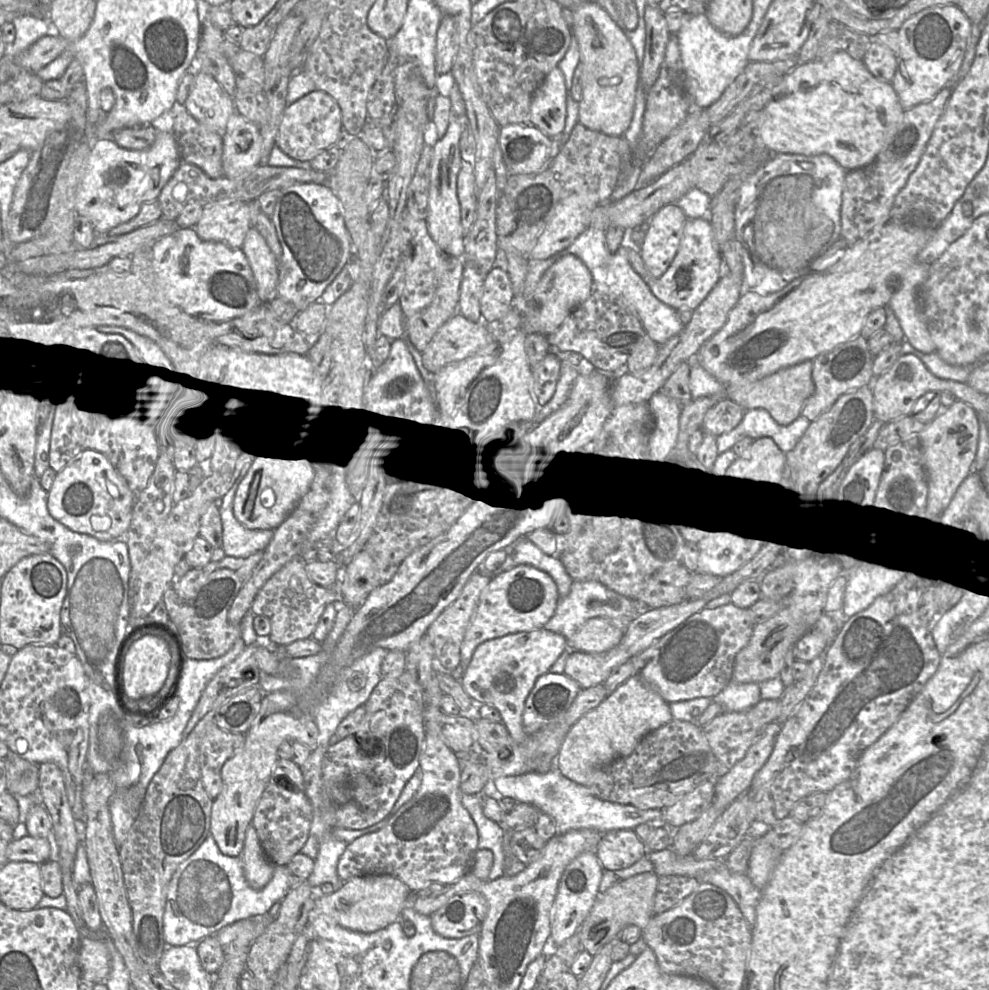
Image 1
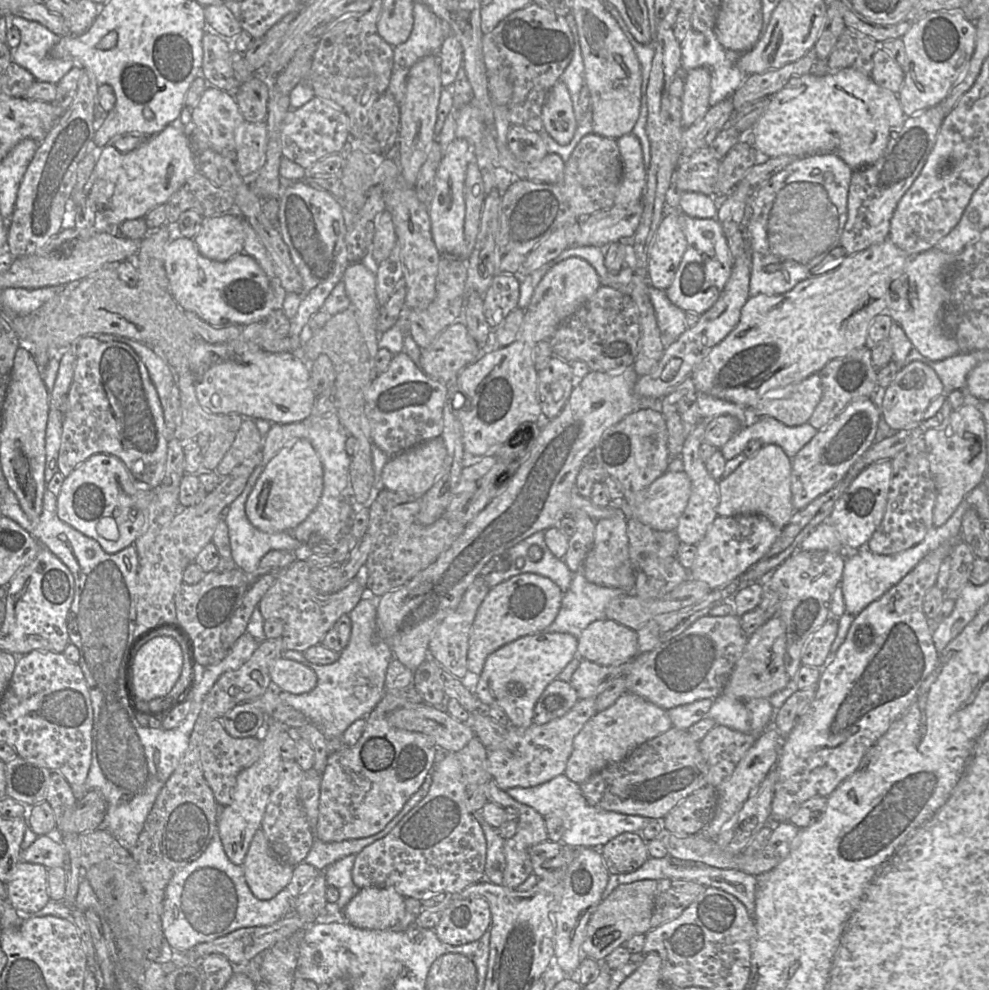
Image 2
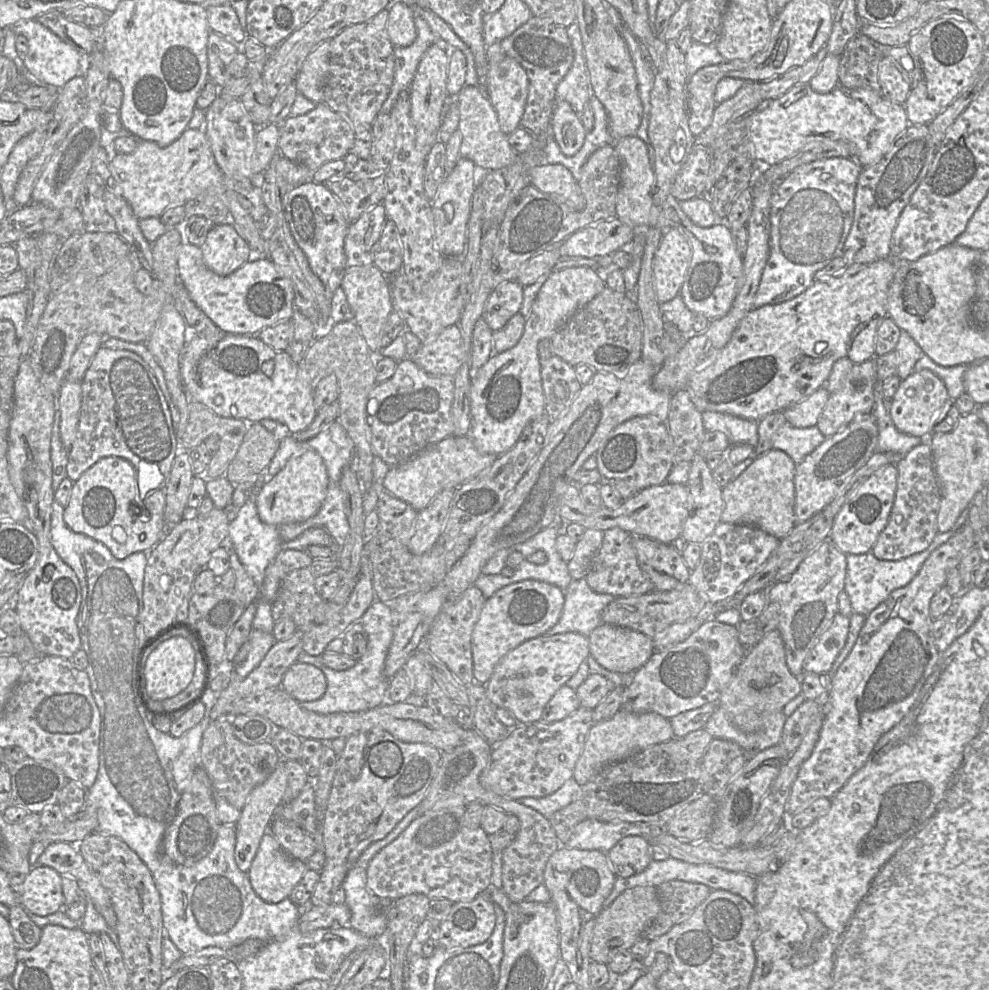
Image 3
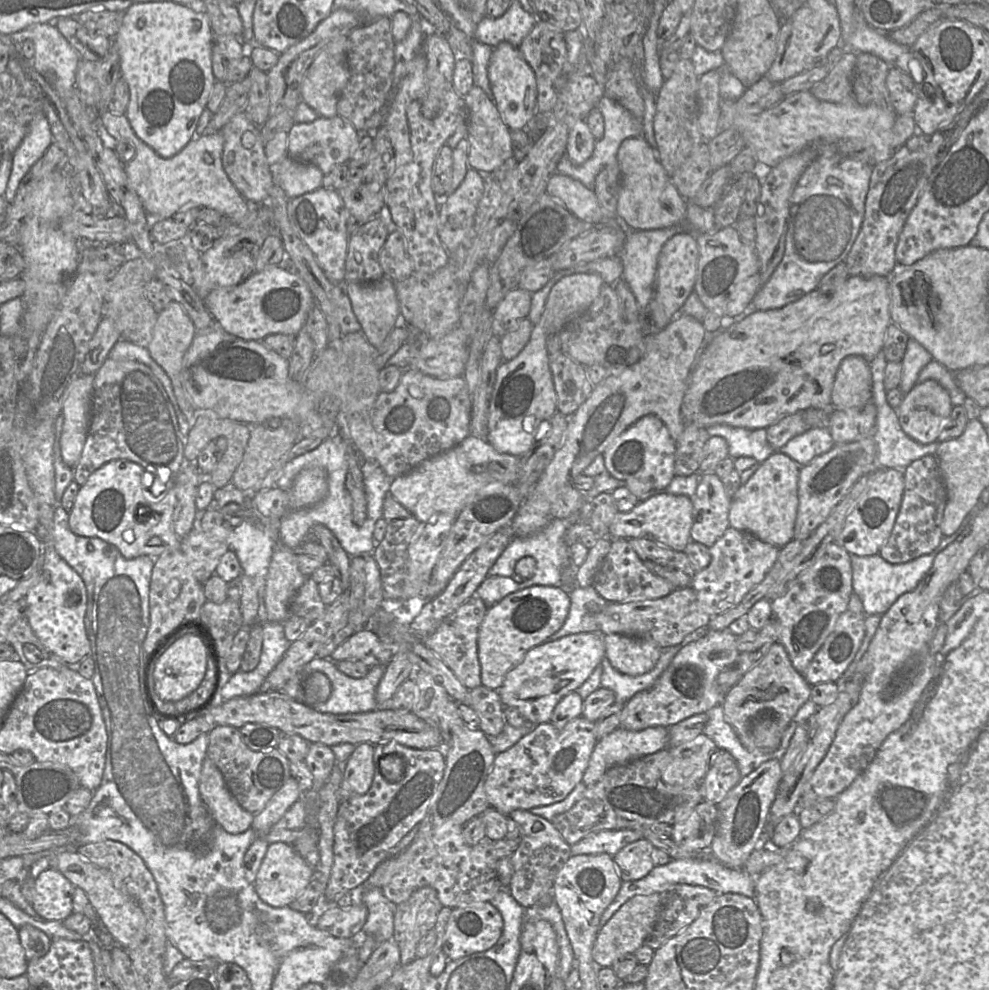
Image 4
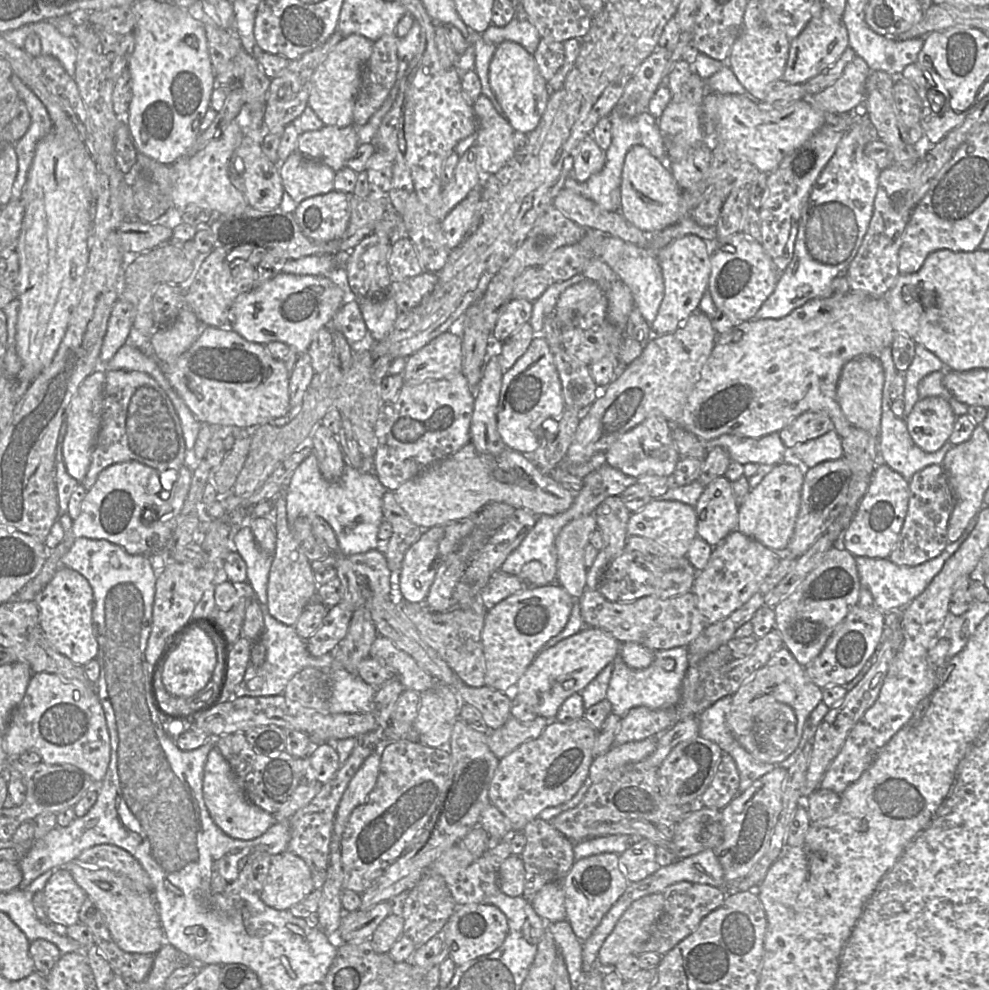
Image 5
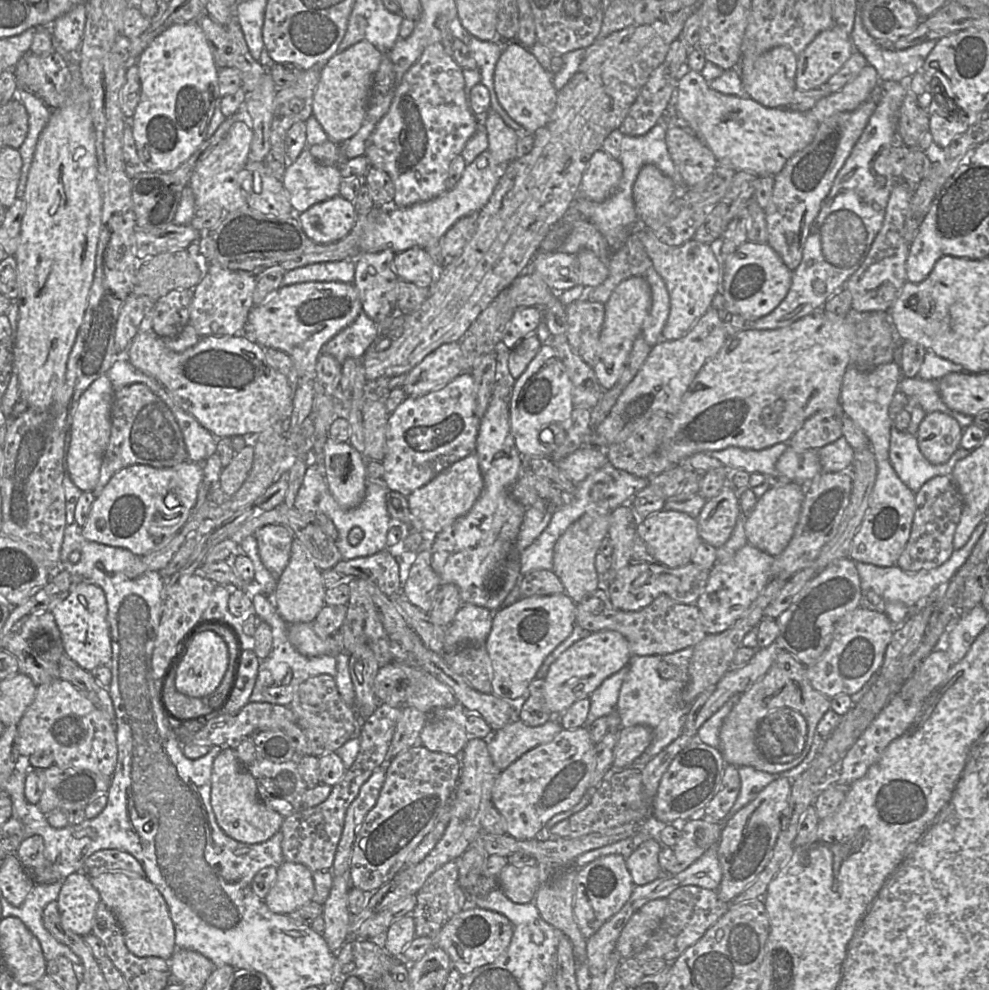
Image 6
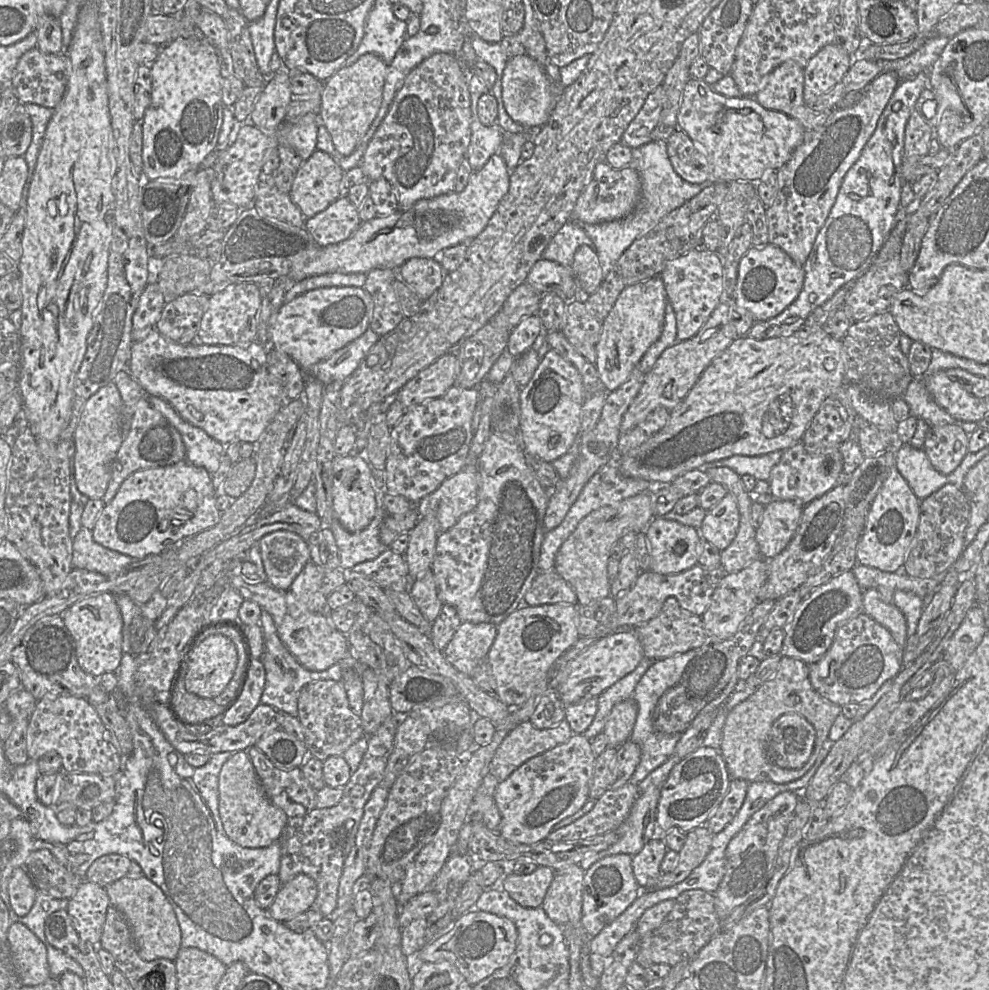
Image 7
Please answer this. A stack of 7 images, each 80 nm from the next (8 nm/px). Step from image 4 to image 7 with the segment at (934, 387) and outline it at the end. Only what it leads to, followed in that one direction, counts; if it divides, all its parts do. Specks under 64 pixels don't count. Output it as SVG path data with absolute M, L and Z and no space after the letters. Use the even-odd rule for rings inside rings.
M957 424L930 426L923 450L941 474L951 474L969 452L969 434Z

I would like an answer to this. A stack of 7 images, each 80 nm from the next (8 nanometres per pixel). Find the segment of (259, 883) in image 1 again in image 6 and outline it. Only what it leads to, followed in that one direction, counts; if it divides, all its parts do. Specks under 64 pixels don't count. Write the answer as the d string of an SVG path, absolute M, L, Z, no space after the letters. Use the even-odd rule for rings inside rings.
M283 861L263 901L271 912L289 915L314 900L314 896L315 885L310 870L302 864Z

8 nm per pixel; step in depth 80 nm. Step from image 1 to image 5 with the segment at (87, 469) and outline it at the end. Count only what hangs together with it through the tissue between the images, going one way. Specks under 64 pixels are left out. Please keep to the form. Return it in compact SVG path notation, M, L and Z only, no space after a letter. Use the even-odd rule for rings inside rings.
M137 461L115 463L102 470L94 485L86 492L81 503L79 516L73 520L72 533L74 537L106 540L121 546L130 555L169 557L170 561L191 563L197 567L206 566L209 556L198 542L188 545L175 554L169 554L167 551L169 537L176 526L178 516L183 509L191 487L193 471L188 466L183 465L178 470L177 479L169 491L164 490L162 487L160 475L159 470Z

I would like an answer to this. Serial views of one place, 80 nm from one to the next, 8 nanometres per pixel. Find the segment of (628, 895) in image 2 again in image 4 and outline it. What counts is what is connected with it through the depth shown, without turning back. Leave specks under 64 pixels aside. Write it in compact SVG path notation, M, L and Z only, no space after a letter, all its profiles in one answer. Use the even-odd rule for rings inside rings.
M660 893L637 895L623 904L610 920L598 931L591 956L597 968L611 968L626 954L634 954L645 945L647 937L657 924L661 911Z

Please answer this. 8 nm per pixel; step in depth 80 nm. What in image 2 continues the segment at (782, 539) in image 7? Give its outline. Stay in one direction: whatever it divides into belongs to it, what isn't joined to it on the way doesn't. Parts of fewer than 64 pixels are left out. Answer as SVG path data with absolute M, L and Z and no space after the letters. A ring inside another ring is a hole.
M776 444L763 445L755 455L747 457L738 468L718 481L719 516L755 514L768 519L781 530L790 521L794 507L791 494L791 458Z

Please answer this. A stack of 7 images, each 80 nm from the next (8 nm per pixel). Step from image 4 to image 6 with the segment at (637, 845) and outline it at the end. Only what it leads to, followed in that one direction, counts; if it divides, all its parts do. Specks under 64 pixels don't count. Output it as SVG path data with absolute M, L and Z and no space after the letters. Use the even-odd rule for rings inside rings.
M651 838L626 858L626 865L634 885L646 885L663 874L659 865L659 853L662 847L666 846L663 846L656 838Z

